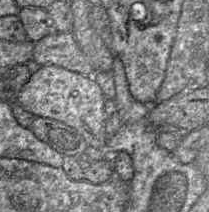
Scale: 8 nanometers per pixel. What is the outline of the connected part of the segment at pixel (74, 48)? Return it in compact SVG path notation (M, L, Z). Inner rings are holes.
M54 32L34 44L32 60L39 65L52 64L85 76L93 76L94 68L80 49L72 32Z

